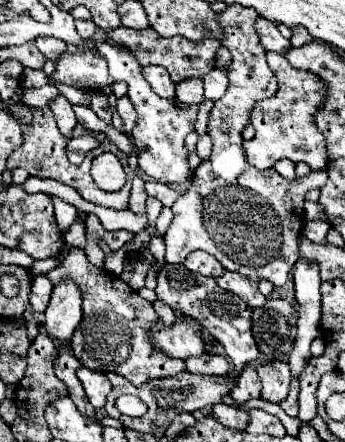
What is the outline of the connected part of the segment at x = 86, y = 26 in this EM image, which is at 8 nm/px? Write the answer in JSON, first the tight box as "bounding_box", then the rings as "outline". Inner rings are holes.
{"bounding_box":[76,20,96,40],"outline":[[[76,20],[76,30],[78,30],[78,34],[82,38],[90,40],[94,36],[94,32],[96,32],[96,24],[92,20]]]}

